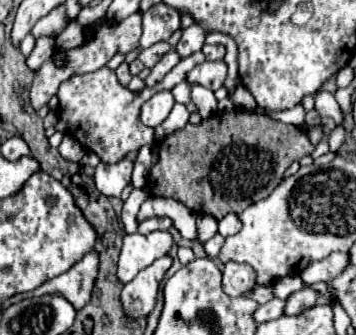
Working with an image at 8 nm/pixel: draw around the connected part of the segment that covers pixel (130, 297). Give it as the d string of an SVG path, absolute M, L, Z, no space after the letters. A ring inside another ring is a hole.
M165 255L165 257L157 259L153 265L149 265L147 269L139 271L137 277L123 287L121 303L123 303L123 311L129 319L147 317L153 311L159 283L165 277L165 271L169 267L171 267L171 257Z

